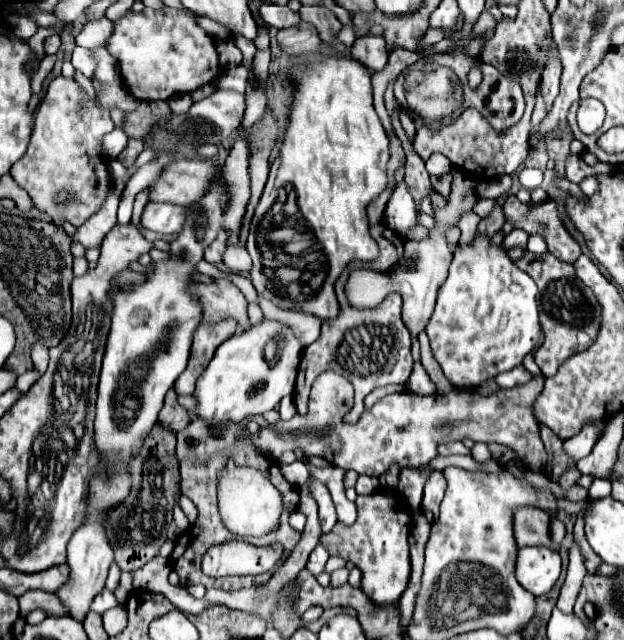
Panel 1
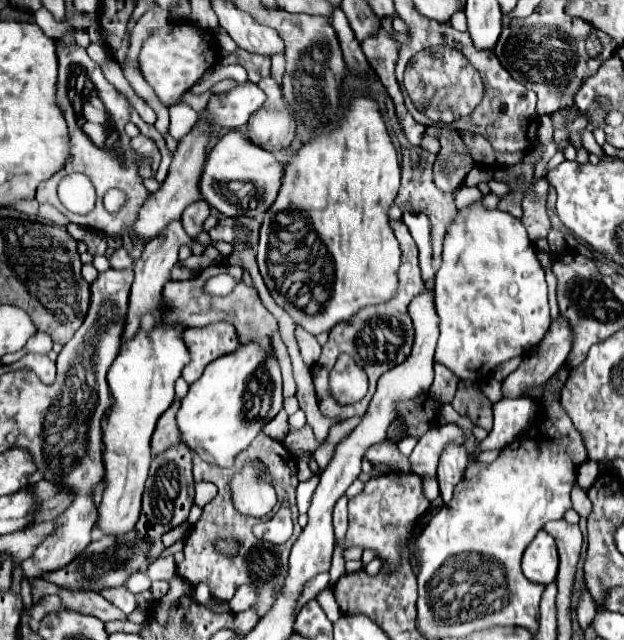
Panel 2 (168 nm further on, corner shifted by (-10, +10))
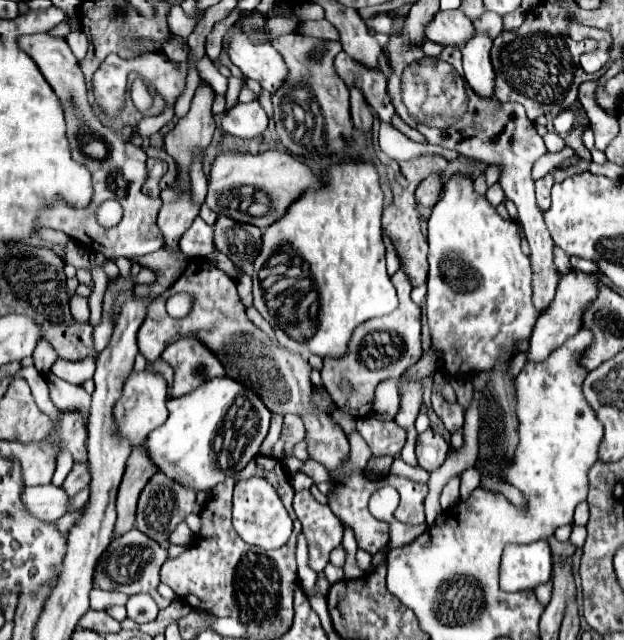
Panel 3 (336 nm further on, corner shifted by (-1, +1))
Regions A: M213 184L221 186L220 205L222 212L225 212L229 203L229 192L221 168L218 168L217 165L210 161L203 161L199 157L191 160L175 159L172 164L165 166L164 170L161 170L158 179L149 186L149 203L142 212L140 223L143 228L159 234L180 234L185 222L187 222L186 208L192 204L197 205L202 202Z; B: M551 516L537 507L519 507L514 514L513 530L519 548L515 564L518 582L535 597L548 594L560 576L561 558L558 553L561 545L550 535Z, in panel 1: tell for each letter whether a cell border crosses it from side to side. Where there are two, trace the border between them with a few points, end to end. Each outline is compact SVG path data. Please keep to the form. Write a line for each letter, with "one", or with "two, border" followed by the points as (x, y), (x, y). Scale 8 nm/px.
A: two, border (149, 202), (172, 202), (186, 207)
B: two, border (519, 548), (524, 545), (540, 545), (557, 552)

